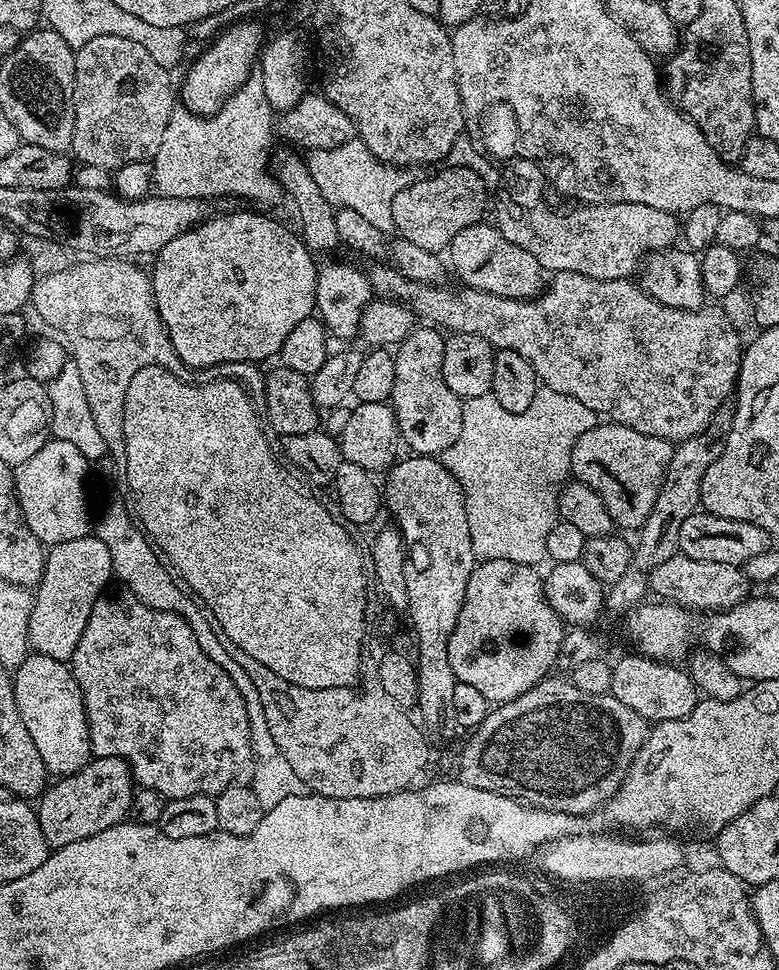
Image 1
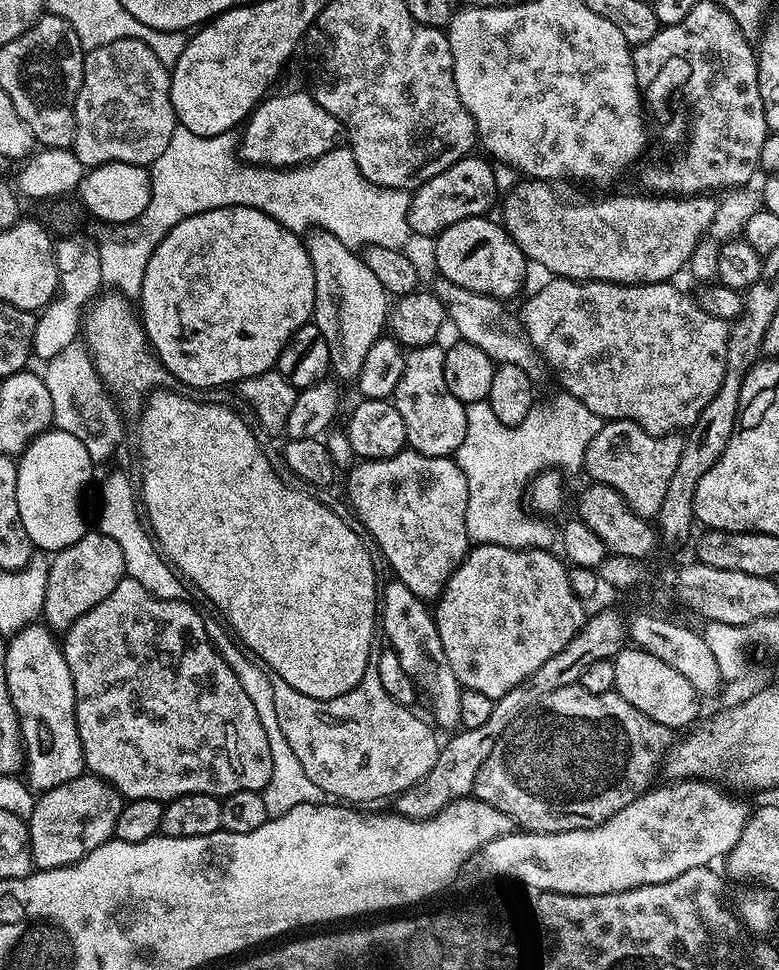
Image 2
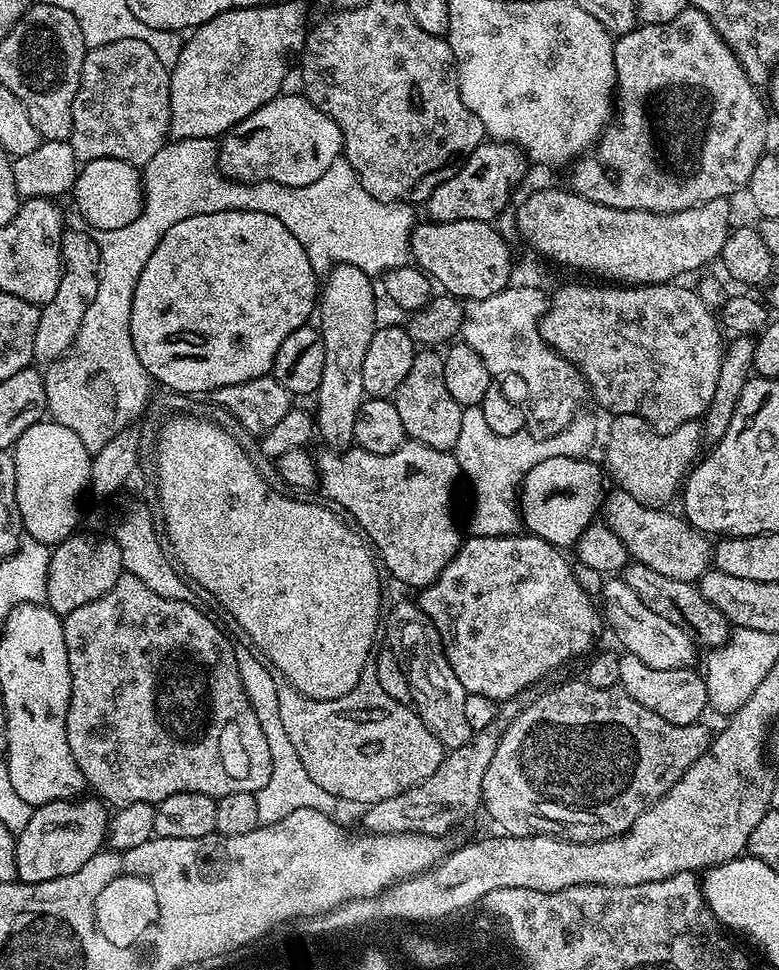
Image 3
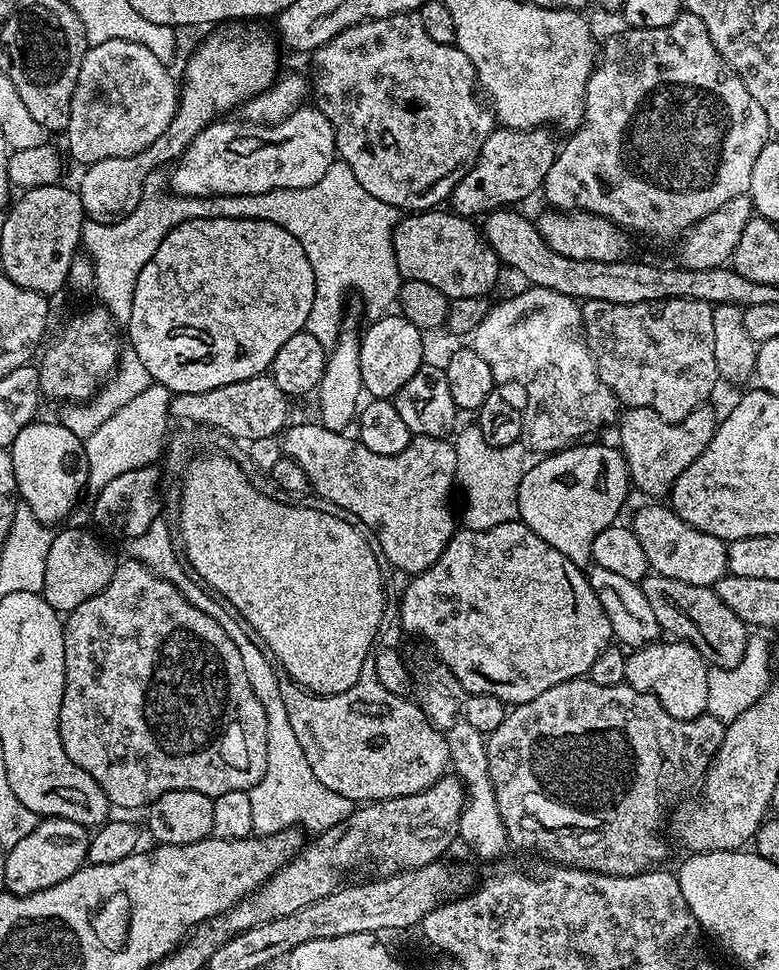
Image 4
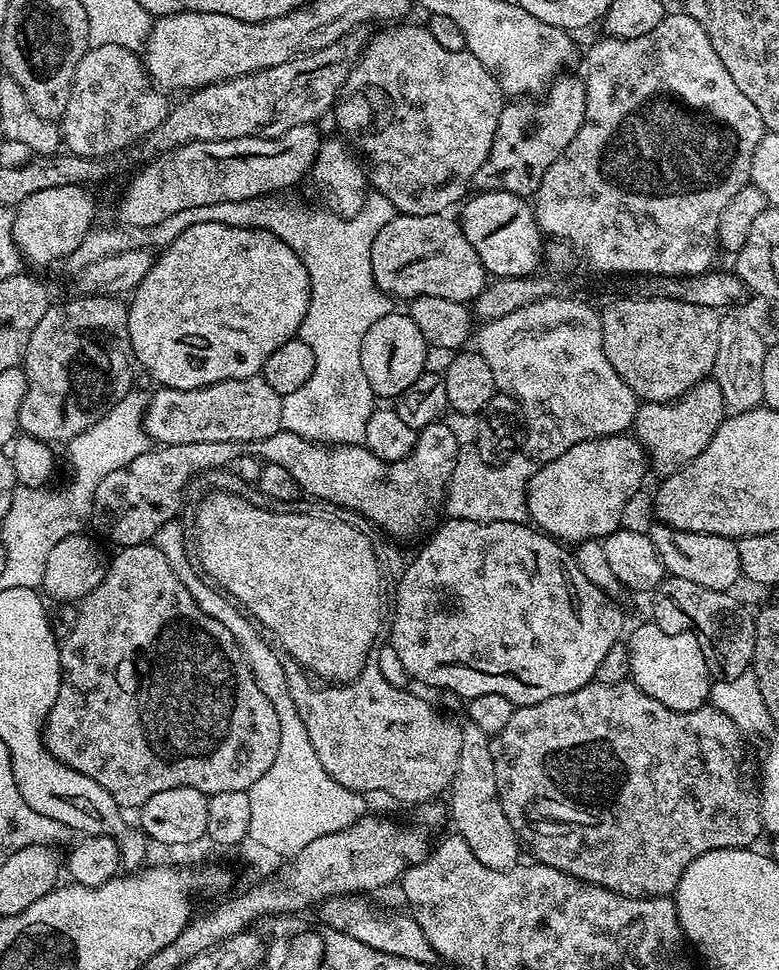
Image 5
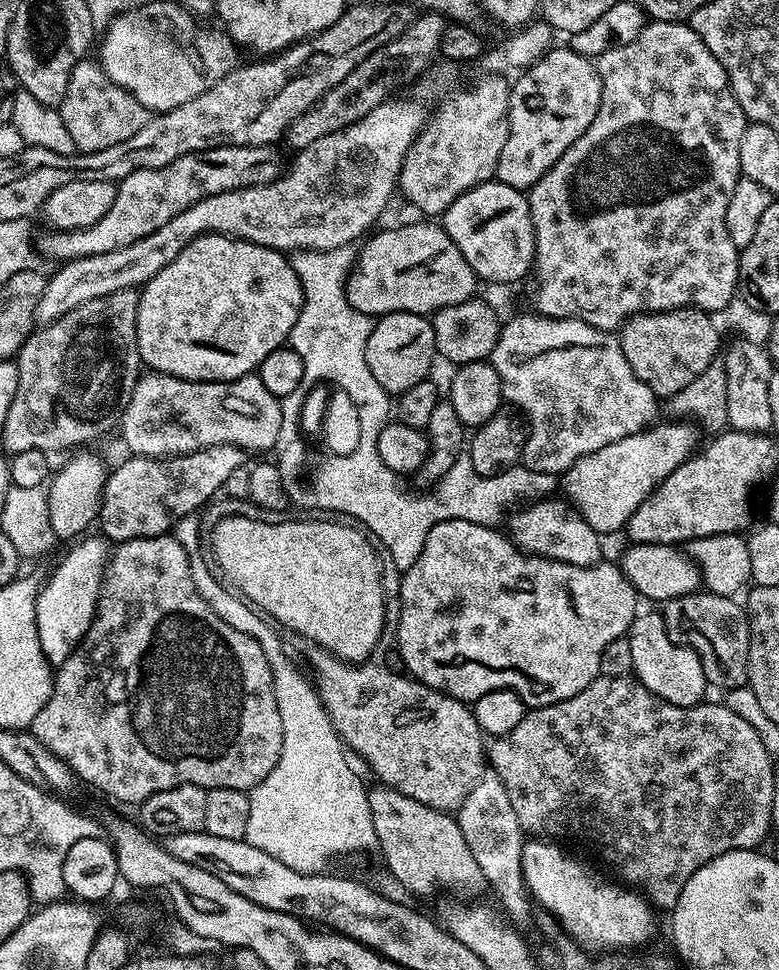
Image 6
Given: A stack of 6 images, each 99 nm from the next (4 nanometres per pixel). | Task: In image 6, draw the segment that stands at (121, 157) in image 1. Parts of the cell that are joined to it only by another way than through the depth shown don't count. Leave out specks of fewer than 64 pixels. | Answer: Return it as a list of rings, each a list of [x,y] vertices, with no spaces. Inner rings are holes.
[[[92,58],[80,60],[74,66],[66,86],[66,98],[58,105],[58,111],[80,154],[106,150],[106,146],[118,146],[118,142],[126,142],[126,138],[138,134],[138,130],[142,130],[142,126],[146,126],[150,119],[150,113],[142,106],[142,102],[122,90],[122,86],[110,82],[99,63]]]

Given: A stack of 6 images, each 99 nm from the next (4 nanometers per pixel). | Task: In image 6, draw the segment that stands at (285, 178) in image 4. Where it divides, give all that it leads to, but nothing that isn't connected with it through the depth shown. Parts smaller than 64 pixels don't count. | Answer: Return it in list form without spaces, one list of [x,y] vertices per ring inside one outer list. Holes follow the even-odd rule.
[[[218,146],[201,152],[191,152],[174,162],[170,162],[161,168],[147,168],[146,170],[134,170],[126,179],[119,181],[114,206],[94,222],[89,228],[79,228],[69,232],[57,232],[55,230],[44,230],[40,237],[36,236],[34,247],[45,261],[77,260],[78,258],[90,258],[94,254],[110,254],[110,250],[122,250],[122,246],[130,246],[130,242],[138,242],[154,230],[166,226],[170,218],[182,214],[190,206],[202,202],[202,198],[210,198],[214,194],[226,194],[230,190],[249,188],[255,184],[269,184],[271,180],[277,180],[282,175],[282,164],[280,168],[280,156],[277,149],[272,146],[261,146],[251,148],[250,146]]]

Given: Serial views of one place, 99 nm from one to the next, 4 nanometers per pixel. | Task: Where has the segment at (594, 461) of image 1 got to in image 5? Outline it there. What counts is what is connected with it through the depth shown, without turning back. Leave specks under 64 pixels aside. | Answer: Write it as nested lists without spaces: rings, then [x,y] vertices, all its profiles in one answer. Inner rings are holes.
[[[713,378],[695,384],[685,396],[671,404],[641,403],[636,410],[634,439],[646,453],[647,463],[657,472],[657,477],[667,478],[682,470],[706,446],[710,446],[710,438],[718,434],[718,426],[726,419],[726,405],[722,388]]]

